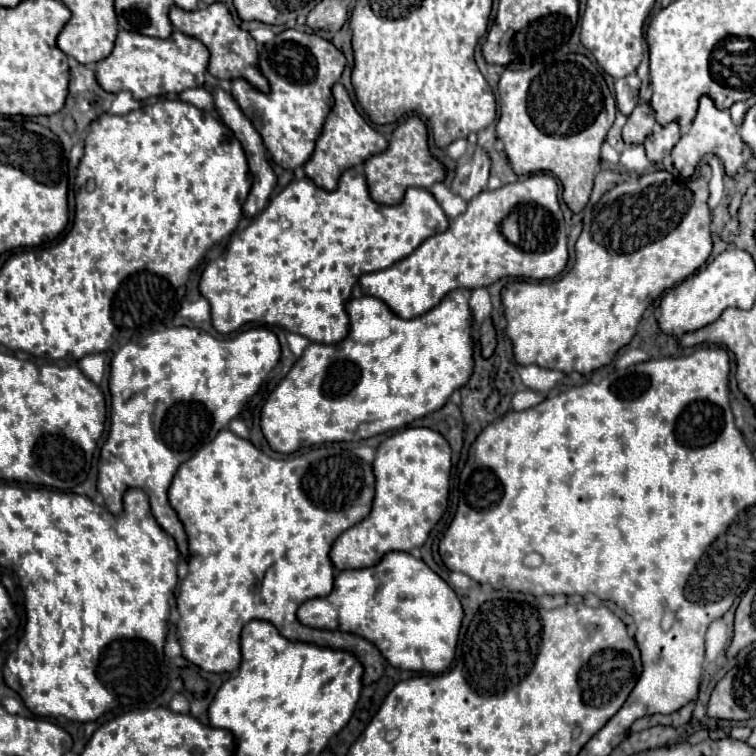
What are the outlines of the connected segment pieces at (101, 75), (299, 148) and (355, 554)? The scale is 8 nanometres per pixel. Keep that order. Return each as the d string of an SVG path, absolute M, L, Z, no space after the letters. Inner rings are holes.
M121 29L111 55L95 65L95 75L99 79L99 85L107 93L119 93L127 89L137 101L143 101L157 95L179 95L185 89L203 87L207 65L209 49L199 39L189 37L181 31L173 31L169 39L155 39Z
M287 29L271 43L259 45L259 67L271 85L269 95L257 91L247 81L231 81L231 95L237 99L241 111L253 119L271 159L283 169L303 167L311 159L315 141L323 133L323 123L333 107L331 87L341 79L345 65L345 55L327 39Z
M407 427L387 437L373 461L373 473L377 477L373 509L361 523L347 529L333 543L331 561L335 569L375 567L389 551L421 547L447 509L449 471L451 447L441 433L427 427Z

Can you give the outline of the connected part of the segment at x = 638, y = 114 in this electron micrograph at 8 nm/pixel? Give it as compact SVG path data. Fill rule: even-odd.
M641 101L635 111L627 117L627 123L623 127L623 141L625 143L633 143L639 145L643 143L643 139L653 131L655 127L655 111L649 103Z

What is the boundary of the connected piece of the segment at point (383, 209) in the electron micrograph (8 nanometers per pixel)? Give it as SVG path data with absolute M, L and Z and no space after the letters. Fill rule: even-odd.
M363 165L347 169L341 175L337 191L323 191L305 177L301 181L291 181L247 229L231 235L223 255L207 263L199 291L211 305L213 327L223 335L235 333L247 323L261 323L271 327L279 325L313 343L341 343L349 331L345 305L359 277L395 265L399 259L411 255L427 237L443 233L447 227L447 215L427 189L411 187L399 205L389 207L375 203L363 177Z

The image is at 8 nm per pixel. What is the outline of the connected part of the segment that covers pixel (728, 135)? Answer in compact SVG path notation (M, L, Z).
M703 95L699 99L699 111L697 111L697 117L691 125L691 129L679 139L679 143L673 147L671 151L671 157L673 157L673 163L675 163L675 169L683 175L683 177L691 177L699 159L707 153L713 153L717 155L723 165L725 165L725 171L729 177L733 177L741 165L745 165L751 157L753 157L753 151L751 147L741 139L741 133L739 133L739 125L735 125L731 121L731 115L729 115L729 109L717 109L715 103L711 101L711 97Z

